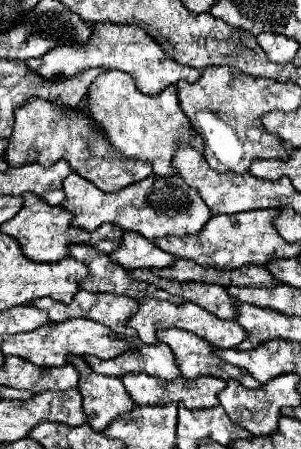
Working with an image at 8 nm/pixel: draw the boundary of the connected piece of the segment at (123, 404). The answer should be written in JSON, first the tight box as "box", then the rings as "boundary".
{"box":[67,356,135,432],"boundary":[[[67,356],[67,362],[81,374],[79,390],[83,394],[83,410],[91,428],[103,432],[111,420],[117,420],[135,408],[135,402],[127,396],[127,390],[119,378],[91,372],[83,356]]]}

